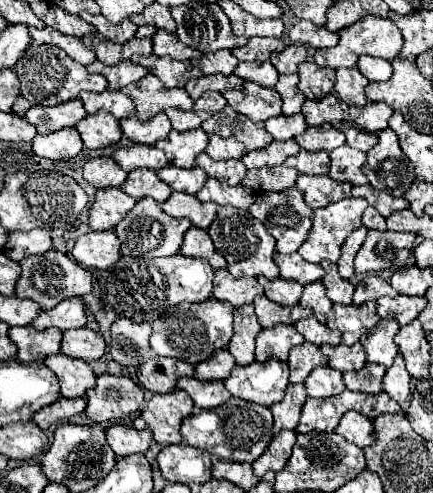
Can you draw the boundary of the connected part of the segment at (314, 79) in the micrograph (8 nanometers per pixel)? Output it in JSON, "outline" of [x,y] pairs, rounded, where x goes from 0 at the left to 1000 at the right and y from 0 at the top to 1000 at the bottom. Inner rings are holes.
{"outline":[[[697,126],[688,138],[688,178],[711,203],[730,203],[739,195],[753,195],[771,178],[771,138],[744,138],[725,126]]]}

